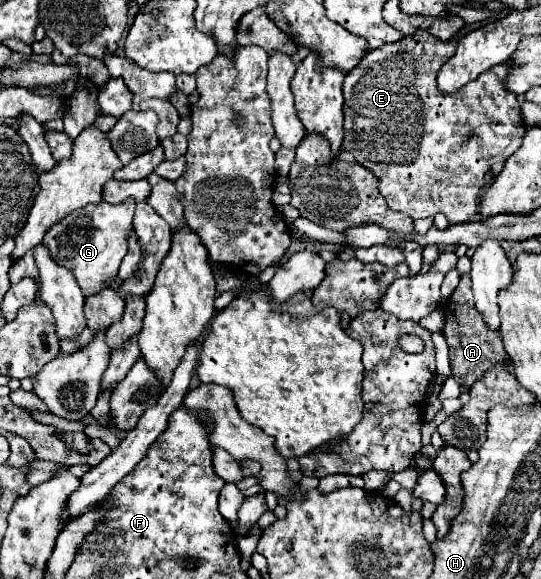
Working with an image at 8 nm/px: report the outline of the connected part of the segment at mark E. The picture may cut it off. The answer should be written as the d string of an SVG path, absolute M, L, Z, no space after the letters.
M419 29L415 35L407 35L401 41L395 43L387 43L379 49L369 51L359 65L347 73L345 77L345 139L343 139L343 149L353 153L353 157L357 159L357 163L365 165L367 169L371 169L377 177L379 177L379 191L381 195L387 199L389 209L393 211L401 211L407 213L411 219L423 219L423 217L433 217L437 213L443 213L451 223L467 223L475 213L477 213L477 199L481 193L481 187L485 187L485 173L491 169L493 163L503 163L509 155L513 155L523 141L525 135L525 127L523 127L523 117L521 117L521 107L517 101L517 95L513 91L507 89L507 71L513 69L511 63L503 63L503 65L495 65L493 69L485 71L477 81L469 83L467 87L461 87L459 91L445 95L439 91L437 87L437 73L441 69L441 65L455 53L457 49L457 39L449 39L449 41L439 41L428 31Z

